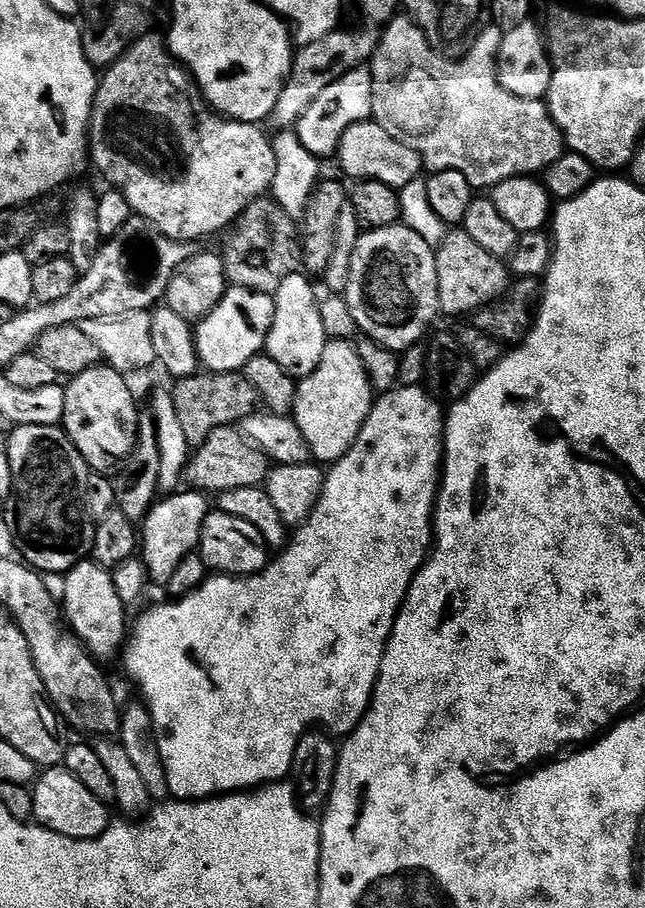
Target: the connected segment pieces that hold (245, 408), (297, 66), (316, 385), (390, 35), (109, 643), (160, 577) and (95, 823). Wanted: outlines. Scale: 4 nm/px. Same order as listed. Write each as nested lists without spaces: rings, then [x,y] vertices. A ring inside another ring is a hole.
[[[240,372],[185,376],[177,379],[175,384],[171,394],[178,410],[178,422],[182,422],[182,430],[192,446],[204,444],[214,430],[239,425],[248,416],[257,415],[262,408],[258,390],[254,390],[254,386],[250,386],[248,379]]]
[[[340,35],[323,36],[318,38],[318,42],[303,45],[295,53],[292,72],[288,75],[288,81],[284,84],[282,94],[278,98],[270,117],[271,123],[277,124],[277,129],[295,129],[306,114],[306,110],[310,110],[314,98],[318,98],[318,94],[322,94],[322,90],[326,90],[326,86],[338,82],[338,78],[347,74],[350,71],[350,66],[355,65],[357,61],[364,62],[369,59],[374,48],[374,40],[368,36]]]
[[[329,339],[318,366],[299,381],[296,389],[294,419],[302,438],[306,438],[311,459],[321,466],[337,464],[354,446],[373,403],[372,383],[355,343]]]
[[[400,14],[389,20],[383,32],[384,37],[378,40],[370,56],[372,120],[382,126],[390,138],[398,138],[398,142],[417,152],[425,169],[432,172],[458,170],[458,174],[466,174],[466,182],[470,182],[473,189],[491,190],[515,176],[543,173],[564,156],[564,135],[552,121],[547,103],[544,100],[523,100],[502,90],[496,77],[494,40],[492,44],[488,30],[481,31],[475,37],[476,45],[459,58],[440,55],[435,47],[430,46],[424,31],[417,28],[407,15]]]
[[[89,558],[74,566],[63,577],[62,616],[73,636],[92,653],[97,661],[112,660],[121,655],[126,644],[130,620],[124,617],[126,605],[114,590],[112,572]]]
[[[195,490],[184,491],[165,495],[159,502],[153,504],[148,517],[142,522],[142,559],[149,581],[153,585],[167,586],[183,560],[200,547],[203,523],[206,522],[210,511],[209,497]]]
[[[49,768],[35,781],[32,788],[34,798],[34,820],[41,828],[49,828],[71,840],[97,840],[110,826],[109,805],[103,804],[67,768]]]

